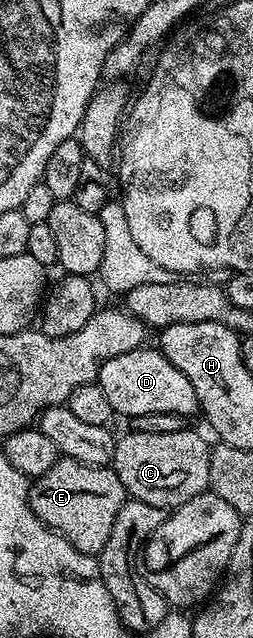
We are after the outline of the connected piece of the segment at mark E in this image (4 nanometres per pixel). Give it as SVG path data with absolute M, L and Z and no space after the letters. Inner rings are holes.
M59 458L52 466L52 470L48 470L43 476L37 477L30 485L30 509L33 510L40 518L40 522L44 522L50 527L51 532L58 532L68 542L72 542L72 546L76 546L76 550L80 550L83 556L97 557L98 553L104 550L104 542L108 542L108 534L112 534L112 526L116 523L116 514L120 514L120 510L127 502L126 488L120 482L120 478L114 473L113 467L103 466L97 468L91 464L81 464L79 460L72 460L69 458Z

